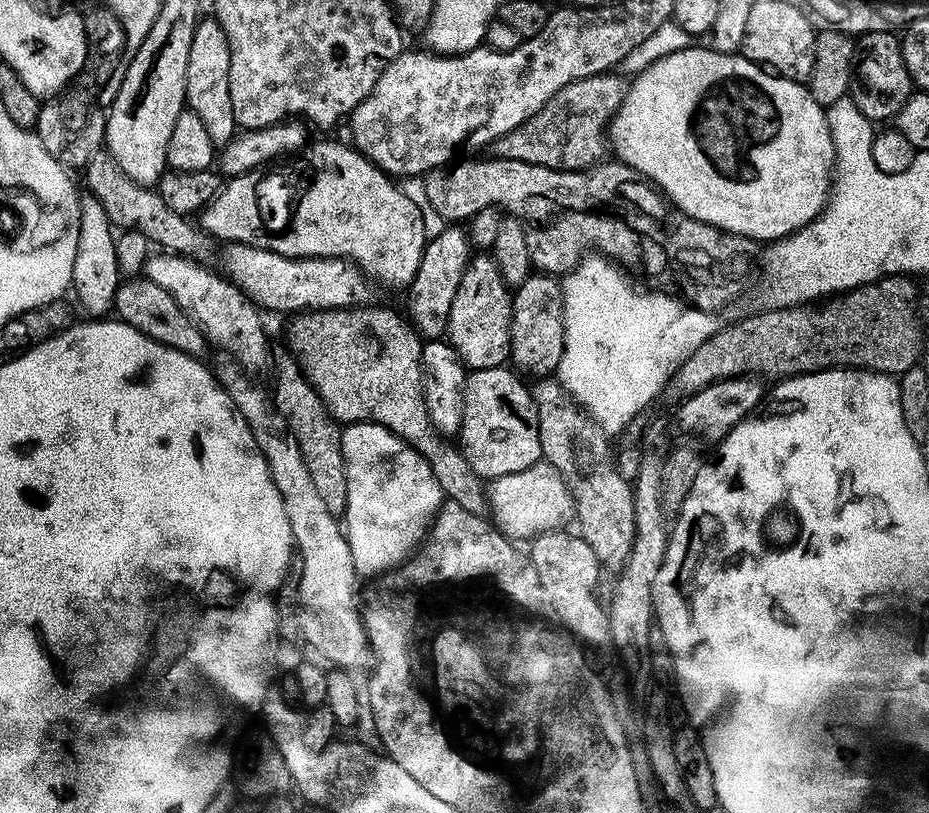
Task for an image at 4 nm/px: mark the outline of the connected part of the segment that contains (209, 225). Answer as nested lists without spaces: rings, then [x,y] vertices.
[[[339,138],[320,140],[312,148],[310,163],[315,168],[313,182],[296,200],[291,220],[283,232],[268,235],[267,232],[258,230],[259,221],[256,220],[256,204],[253,203],[252,196],[252,178],[248,174],[231,177],[220,189],[220,193],[199,211],[200,230],[216,240],[218,238],[224,240],[223,242],[256,245],[290,259],[328,257],[348,261],[377,285],[380,283],[388,288],[407,289],[414,274],[418,274],[424,245],[430,239],[428,229],[424,226],[425,213],[410,198],[406,198],[401,185],[393,177],[377,168],[371,160],[367,160],[351,143]]]

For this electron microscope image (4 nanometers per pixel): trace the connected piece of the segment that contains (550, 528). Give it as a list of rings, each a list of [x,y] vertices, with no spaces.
[[[541,462],[535,464],[534,466],[530,466],[526,470],[518,470],[518,474],[506,474],[505,476],[499,476],[497,480],[489,480],[486,484],[486,508],[490,513],[492,511],[492,516],[490,515],[490,520],[493,525],[499,531],[503,532],[505,536],[508,537],[509,540],[513,542],[521,542],[520,540],[524,540],[524,542],[531,541],[533,538],[542,535],[544,532],[554,532],[565,527],[567,520],[568,522],[573,519],[573,504],[572,498],[570,496],[569,490],[566,490],[565,483],[562,482],[561,475],[558,474],[558,471],[549,464],[545,462]]]

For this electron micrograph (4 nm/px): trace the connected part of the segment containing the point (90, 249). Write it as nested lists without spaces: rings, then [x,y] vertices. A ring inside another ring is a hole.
[[[89,194],[80,196],[80,210],[78,213],[80,225],[78,226],[78,254],[74,258],[74,274],[70,285],[71,291],[76,291],[82,307],[88,311],[92,318],[100,318],[113,311],[116,303],[116,292],[122,283],[115,257],[115,244],[117,237],[114,227],[108,220],[106,211],[98,198]]]

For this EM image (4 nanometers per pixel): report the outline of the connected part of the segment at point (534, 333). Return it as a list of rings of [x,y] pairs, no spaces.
[[[529,274],[526,282],[515,285],[512,292],[511,367],[519,370],[525,377],[551,377],[559,369],[563,349],[564,298],[561,283],[555,275]]]

